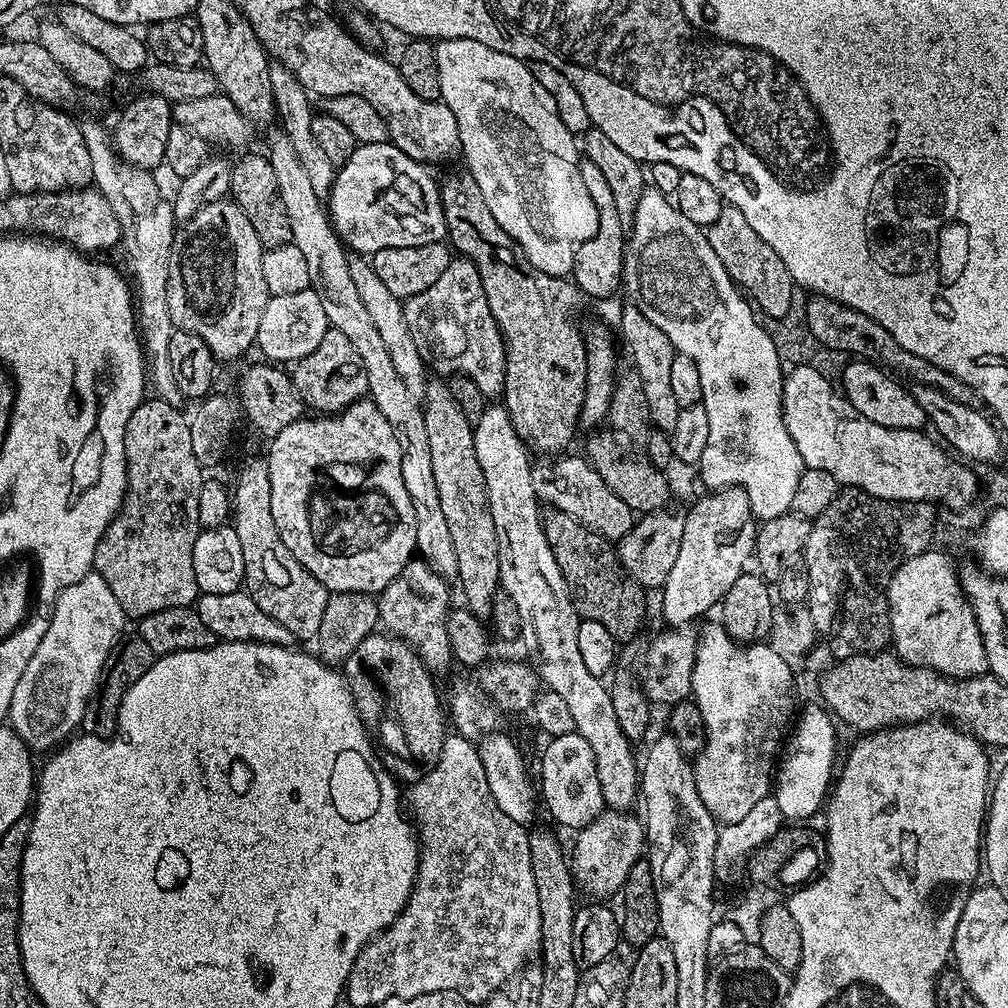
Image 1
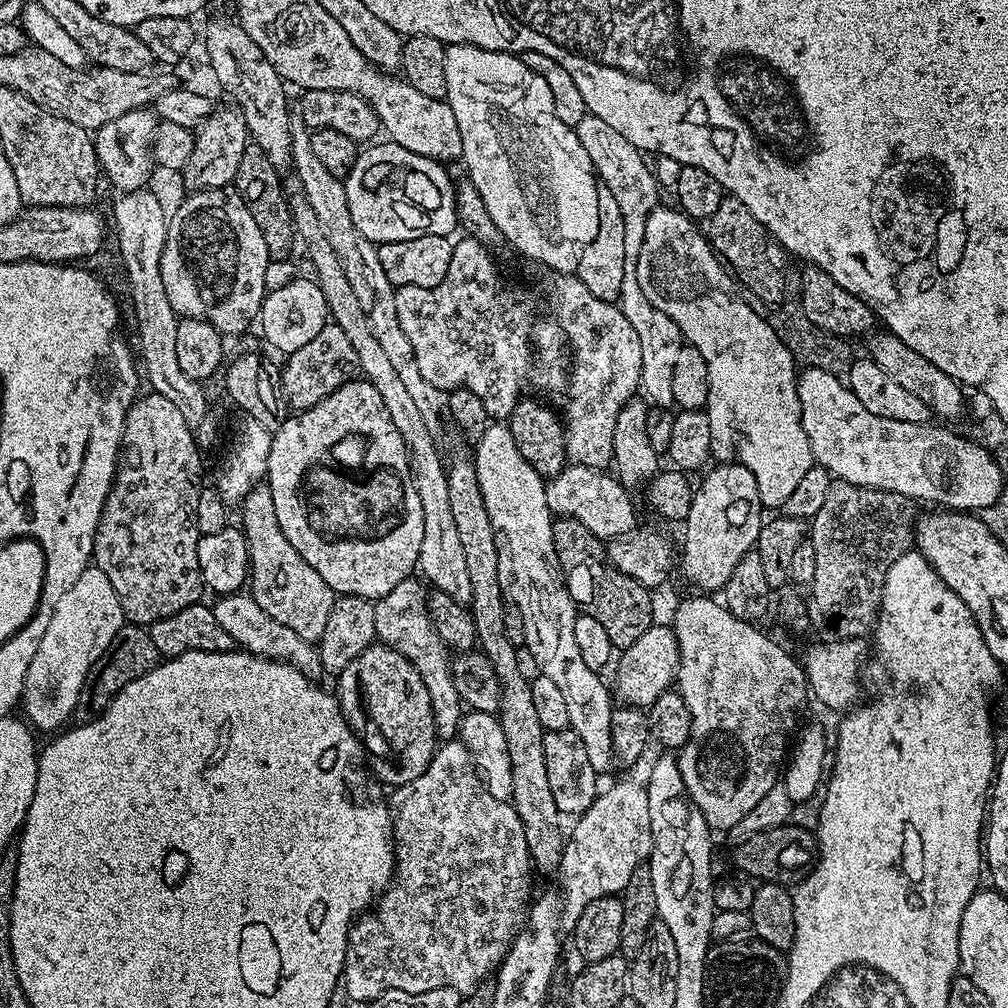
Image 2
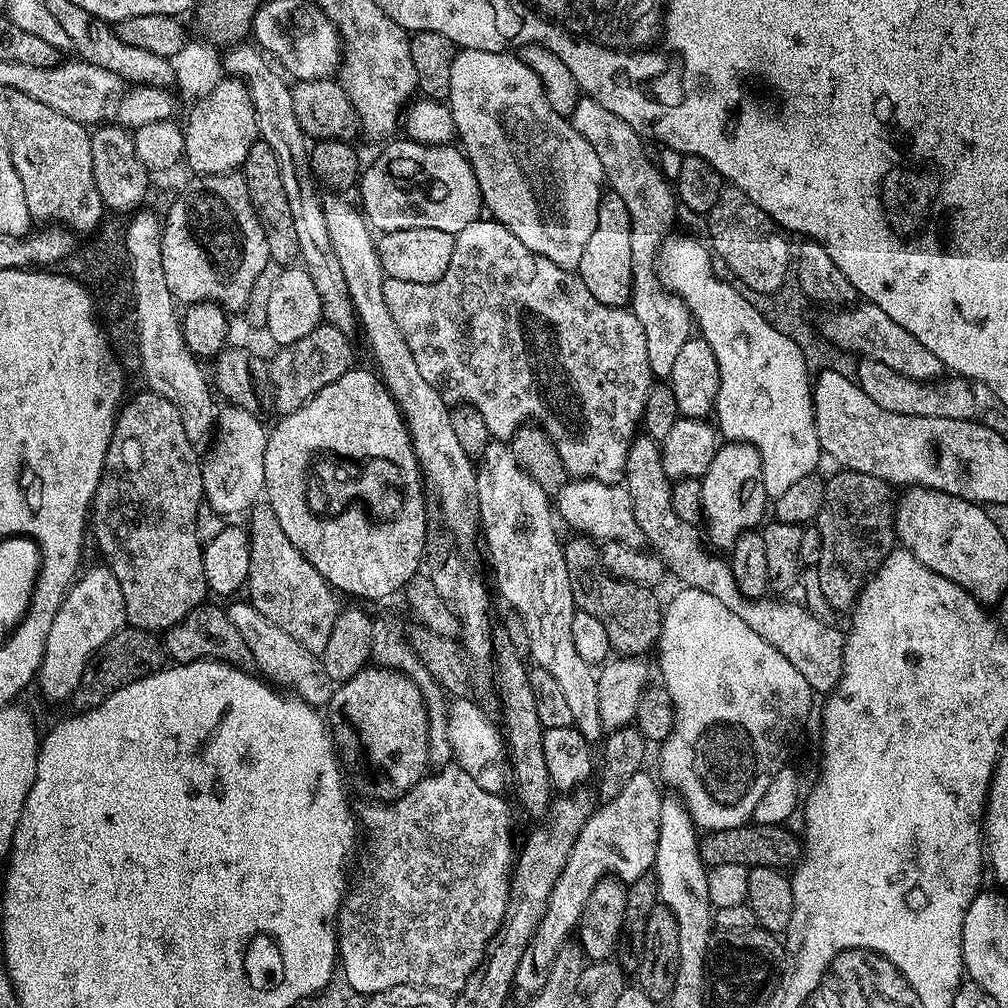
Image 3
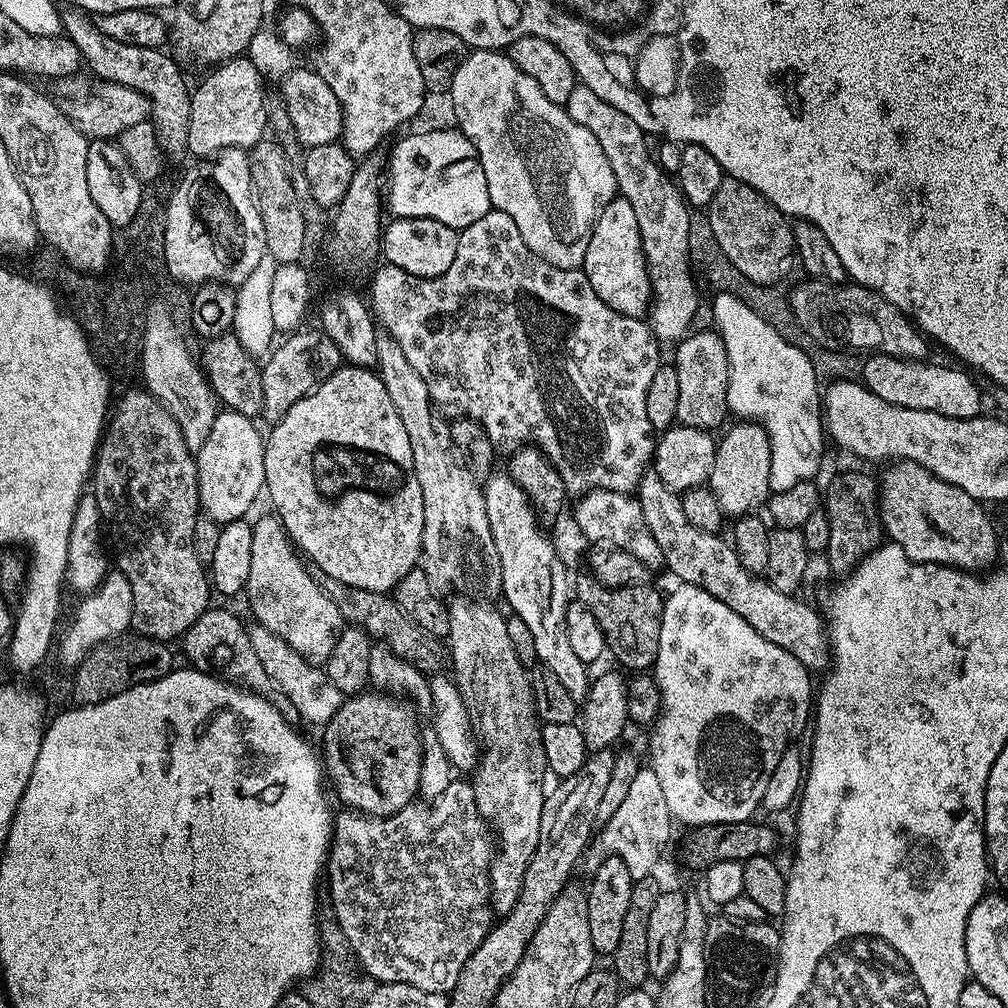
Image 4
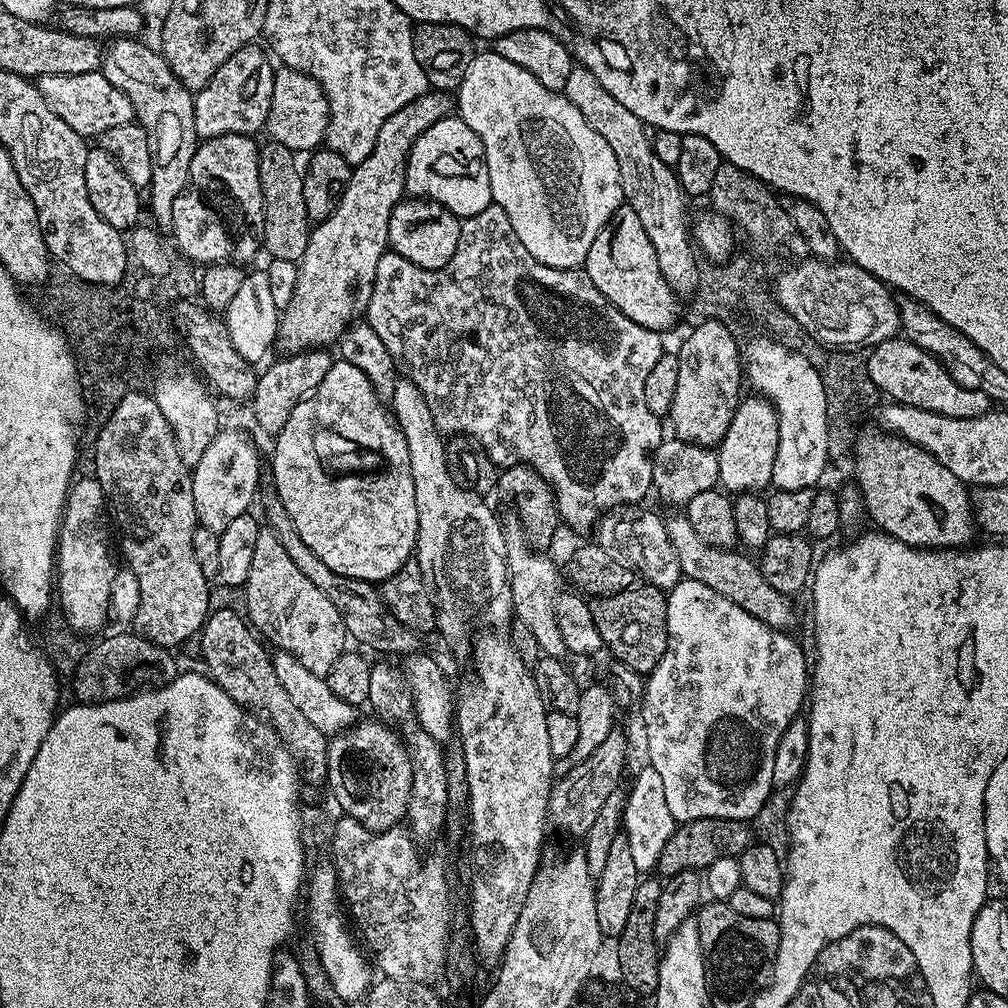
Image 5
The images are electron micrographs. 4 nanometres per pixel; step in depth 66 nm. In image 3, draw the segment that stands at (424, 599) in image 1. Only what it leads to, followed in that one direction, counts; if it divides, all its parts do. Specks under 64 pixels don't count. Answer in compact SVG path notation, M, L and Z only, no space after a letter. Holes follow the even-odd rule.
M373 619L371 659L379 667L393 668L406 674L406 678L410 678L410 682L414 682L414 686L418 686L418 690L422 694L422 702L426 706L426 718L428 719L428 763L432 766L443 766L449 763L453 759L448 734L450 700L444 689L440 687L440 683L432 677L430 670L426 670L426 666L422 664L418 654L413 650L412 641L406 628L404 632L403 626L396 620Z

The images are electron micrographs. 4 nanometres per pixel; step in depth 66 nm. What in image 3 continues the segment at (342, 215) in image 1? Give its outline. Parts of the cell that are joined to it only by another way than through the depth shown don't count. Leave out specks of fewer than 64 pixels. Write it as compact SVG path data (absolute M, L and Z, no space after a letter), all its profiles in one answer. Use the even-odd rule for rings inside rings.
M395 140L383 145L384 152L361 171L358 181L359 207L377 233L433 228L455 234L481 219L480 187L472 164L459 147Z

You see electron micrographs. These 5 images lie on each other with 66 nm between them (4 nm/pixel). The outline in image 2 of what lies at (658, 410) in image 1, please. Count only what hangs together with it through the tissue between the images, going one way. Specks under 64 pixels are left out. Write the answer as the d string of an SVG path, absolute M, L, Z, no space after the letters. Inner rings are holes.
M629 266L624 271L618 307L626 314L630 326L634 326L634 334L638 334L638 343L642 346L639 391L643 399L653 409L671 409L674 405L674 362L680 351L686 347L683 334L666 313L655 308L646 298L646 294L642 294L642 286L638 286L635 267Z

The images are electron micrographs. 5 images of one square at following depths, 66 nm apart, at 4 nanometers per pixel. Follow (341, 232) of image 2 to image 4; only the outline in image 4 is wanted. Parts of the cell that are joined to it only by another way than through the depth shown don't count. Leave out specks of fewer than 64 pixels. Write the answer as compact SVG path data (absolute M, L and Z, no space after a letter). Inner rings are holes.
M380 334L376 363L380 380L386 386L386 394L390 394L390 402L394 402L394 410L398 410L398 418L402 418L402 427L406 429L406 435L410 438L410 451L414 453L414 470L418 474L418 486L422 490L424 503L422 530L424 573L430 578L433 588L441 593L464 590L469 584L473 588L471 589L473 593L489 592L490 595L499 597L502 592L502 570L498 562L498 550L494 546L494 534L490 534L490 518L486 518L486 502L481 481L476 480L475 475L467 468L450 436L449 421L436 411L436 407L432 405L430 390L426 390L426 382L422 382L418 370L410 366L406 354L402 354L402 346L398 346L398 342L394 342L392 336Z

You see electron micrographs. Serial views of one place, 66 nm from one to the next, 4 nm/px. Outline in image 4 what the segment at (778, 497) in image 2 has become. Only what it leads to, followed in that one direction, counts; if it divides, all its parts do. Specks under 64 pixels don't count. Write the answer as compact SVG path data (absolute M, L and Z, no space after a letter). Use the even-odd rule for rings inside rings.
M717 292L712 298L711 320L726 346L728 358L728 411L741 421L758 423L766 430L772 451L771 491L790 490L790 486L798 486L798 482L812 480L820 468L820 459L824 456L824 440L826 444L826 429L822 419L822 384L817 379L815 367L798 346L787 341L764 318L755 316L750 306L732 300L727 292Z

